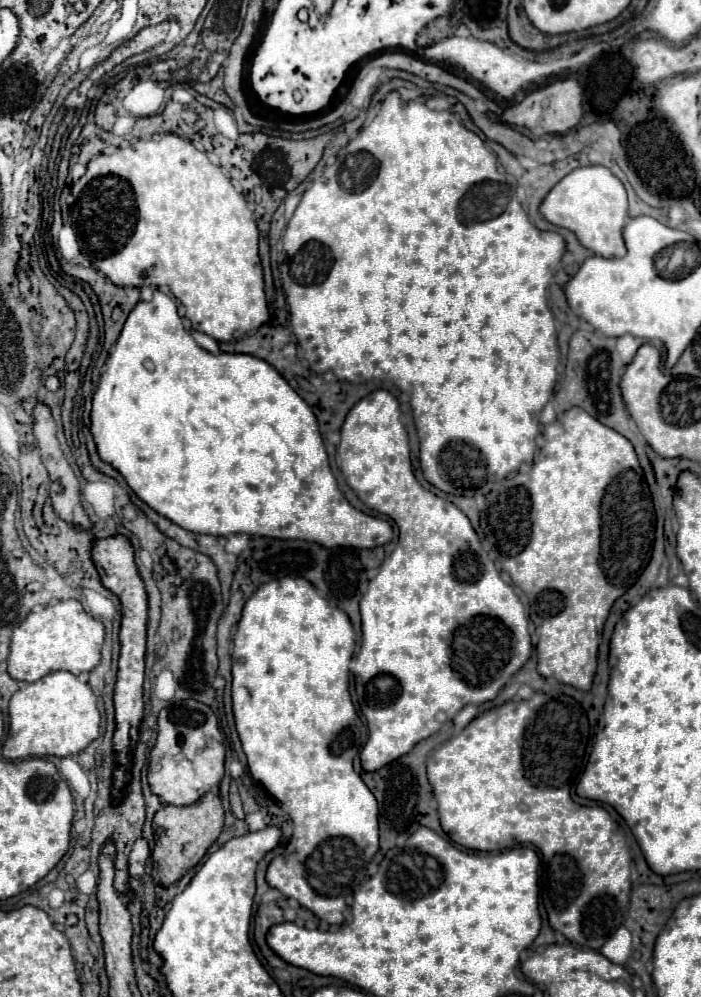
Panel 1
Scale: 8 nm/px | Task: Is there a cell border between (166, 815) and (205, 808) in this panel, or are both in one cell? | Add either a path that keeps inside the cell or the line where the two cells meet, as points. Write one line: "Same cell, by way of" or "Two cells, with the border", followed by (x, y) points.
Same cell, by way of (185, 820)

